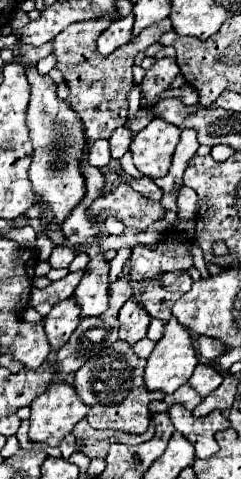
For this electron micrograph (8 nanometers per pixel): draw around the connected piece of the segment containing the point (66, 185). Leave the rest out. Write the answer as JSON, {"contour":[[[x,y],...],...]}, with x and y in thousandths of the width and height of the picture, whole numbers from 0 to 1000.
{"contour":[[[145,138],[112,142],[112,171],[129,175],[129,209],[112,230],[112,263],[120,288],[137,296],[137,338],[120,351],[120,376],[137,384],[145,413],[187,430],[212,434],[228,447],[220,472],[253,472],[278,447],[336,422],[353,405],[344,363],[328,351],[328,334],[353,309],[353,276],[344,255],[328,251],[320,234],[286,225],[270,209],[237,200],[237,175],[203,159],[170,159]]]}

